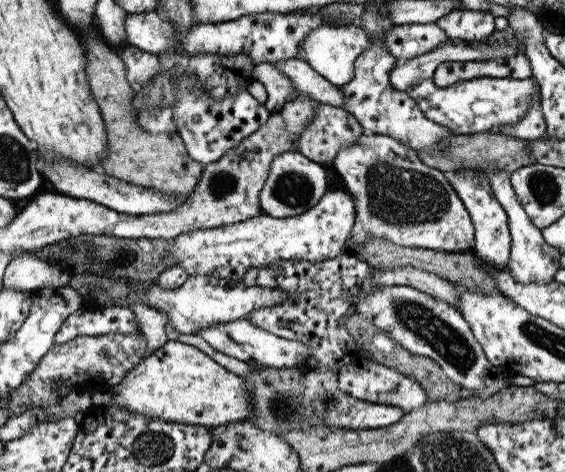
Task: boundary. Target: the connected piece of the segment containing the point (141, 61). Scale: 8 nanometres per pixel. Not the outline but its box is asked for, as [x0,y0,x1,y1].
[119,45,163,86]

